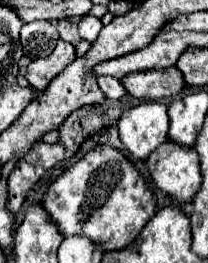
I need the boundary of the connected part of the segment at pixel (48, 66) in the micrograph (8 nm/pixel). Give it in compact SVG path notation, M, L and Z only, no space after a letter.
M59 40L57 48L47 56L47 58L39 58L33 60L27 66L27 74L25 78L29 80L29 84L37 90L45 90L49 86L49 82L69 64L75 60L75 46L69 42Z

